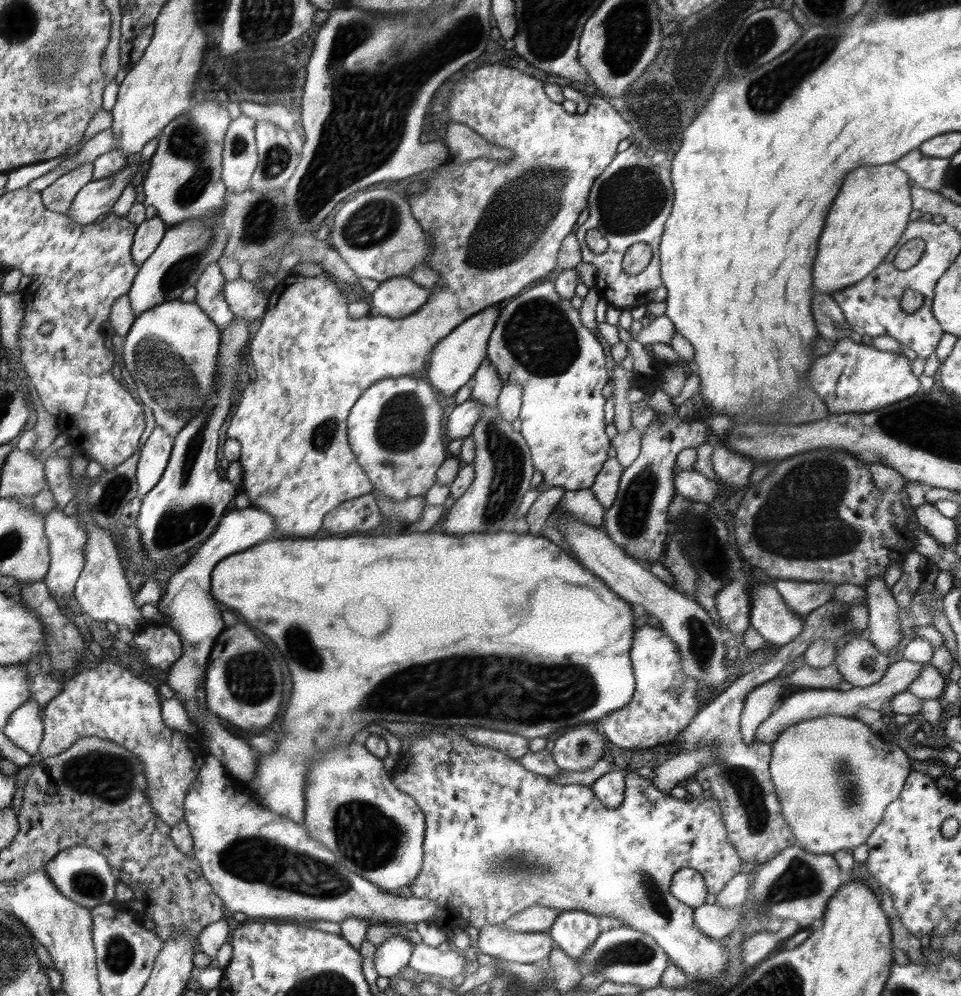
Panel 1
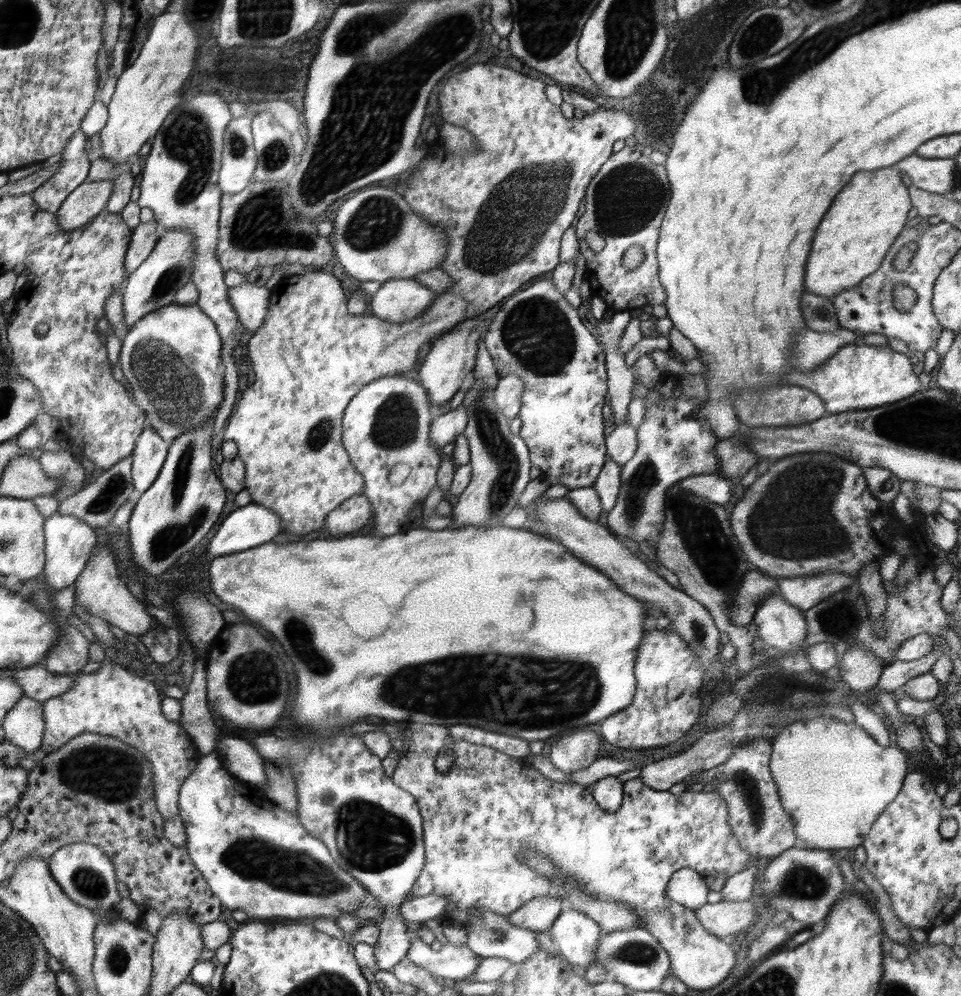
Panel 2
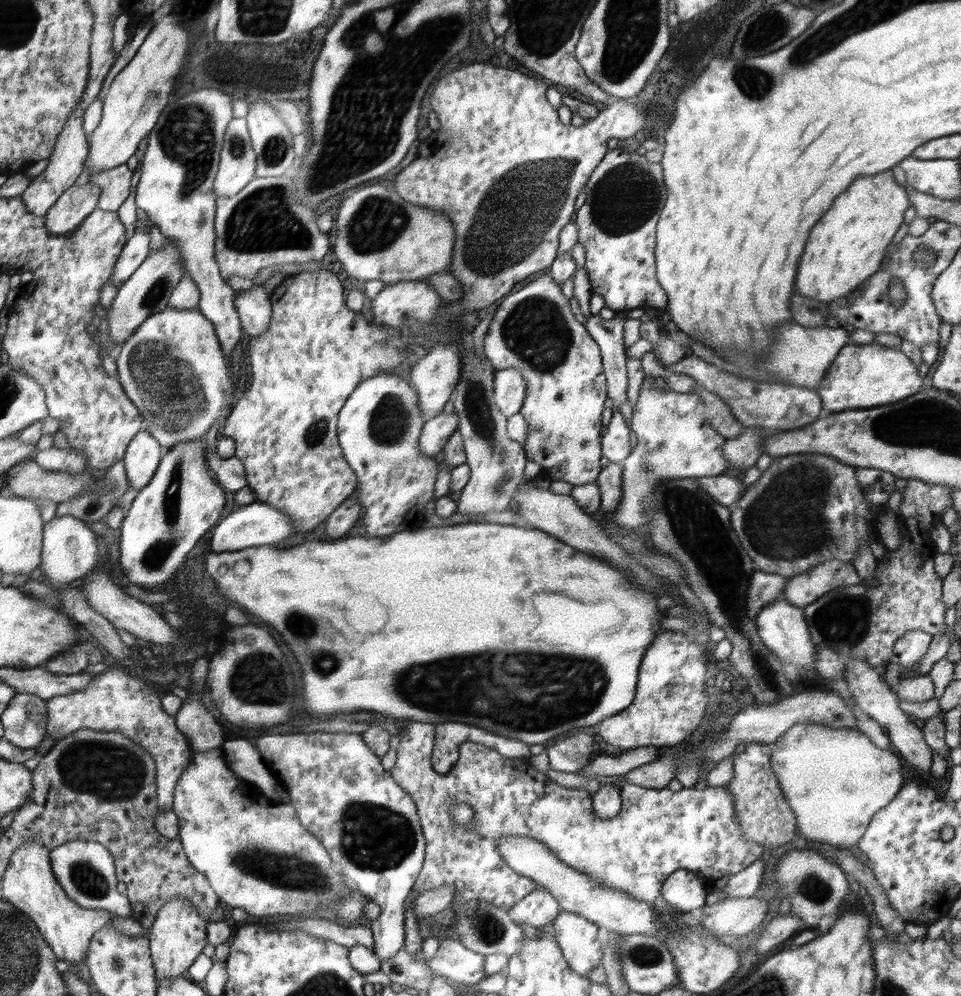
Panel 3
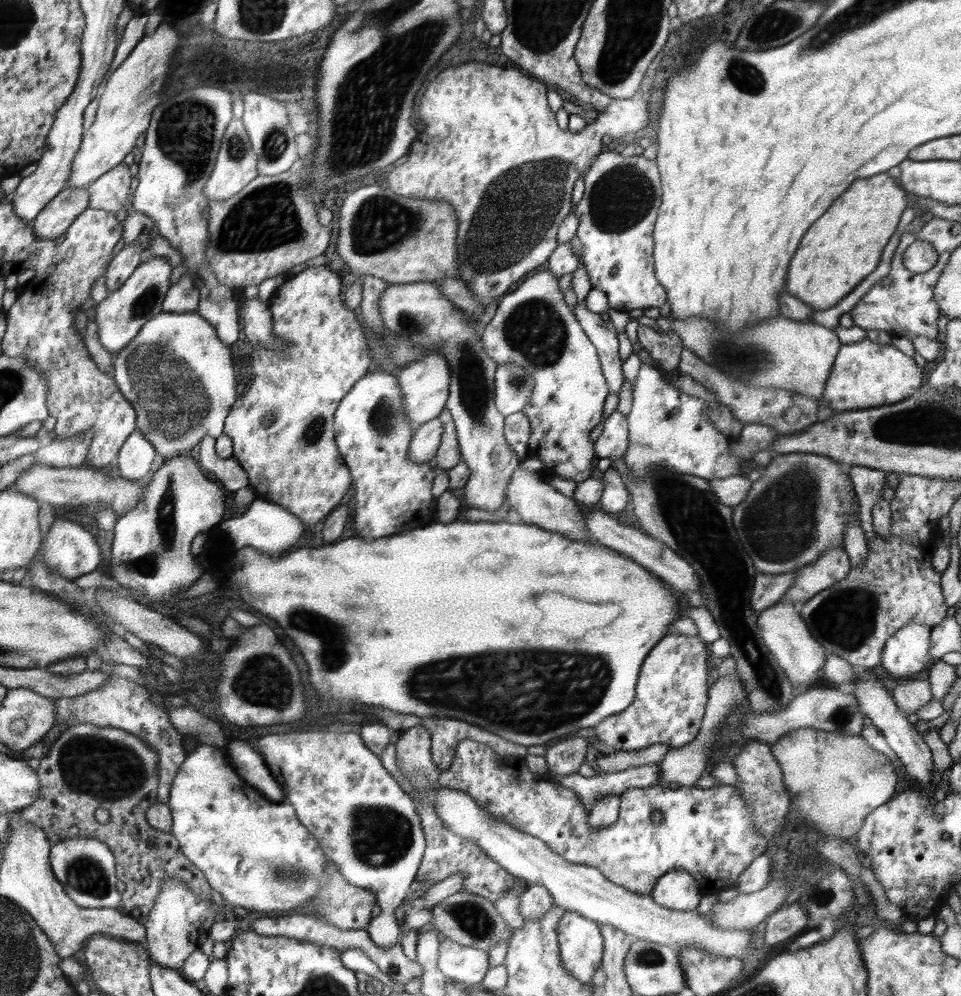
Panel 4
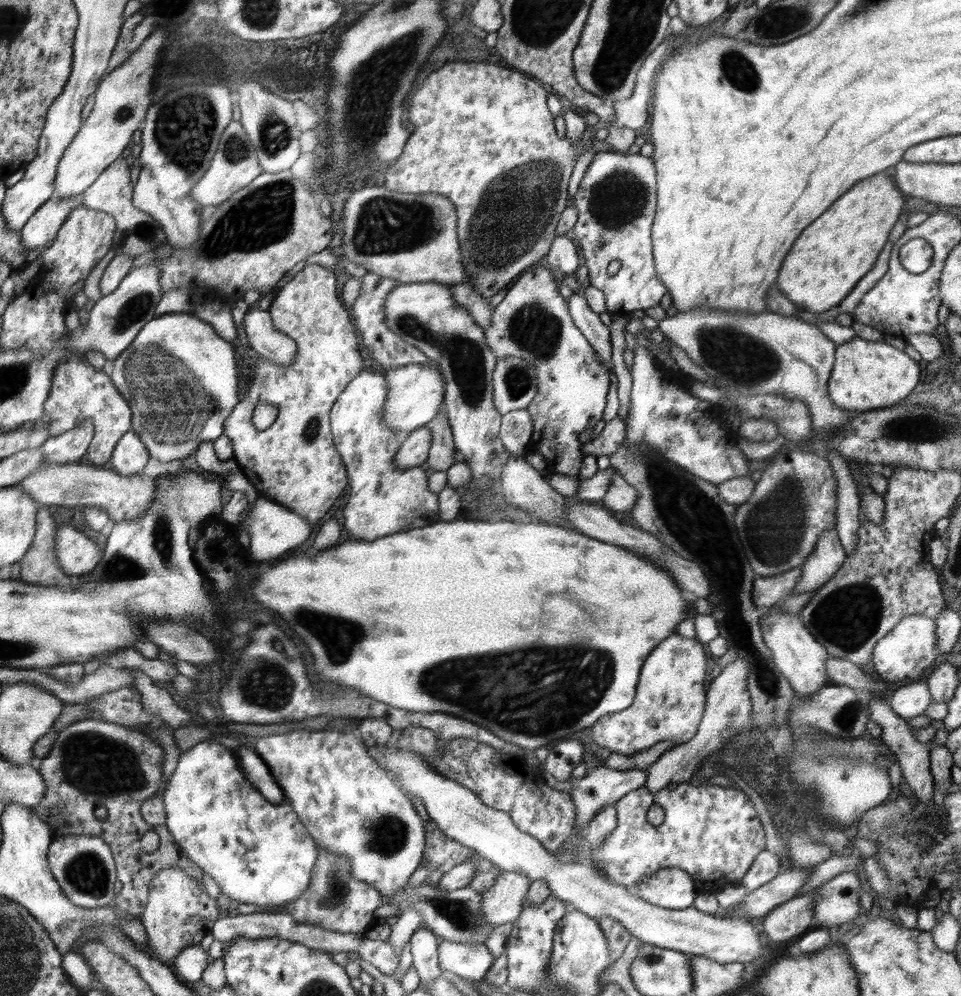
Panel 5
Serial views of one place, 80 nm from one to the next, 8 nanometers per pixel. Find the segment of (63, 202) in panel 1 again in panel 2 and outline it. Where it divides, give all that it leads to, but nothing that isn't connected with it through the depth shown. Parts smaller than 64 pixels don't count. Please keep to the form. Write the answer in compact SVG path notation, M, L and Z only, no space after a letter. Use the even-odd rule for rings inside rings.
M78 129L61 155L61 165L44 184L41 184L31 195L41 211L54 214L64 199L86 180L91 155L87 152L88 137Z

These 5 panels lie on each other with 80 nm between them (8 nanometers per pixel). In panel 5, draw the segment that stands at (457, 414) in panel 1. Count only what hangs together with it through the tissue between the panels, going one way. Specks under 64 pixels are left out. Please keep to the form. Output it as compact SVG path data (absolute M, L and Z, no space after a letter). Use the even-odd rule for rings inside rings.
M426 425L413 430L403 441L396 451L395 465L401 469L420 467L427 461L432 433Z

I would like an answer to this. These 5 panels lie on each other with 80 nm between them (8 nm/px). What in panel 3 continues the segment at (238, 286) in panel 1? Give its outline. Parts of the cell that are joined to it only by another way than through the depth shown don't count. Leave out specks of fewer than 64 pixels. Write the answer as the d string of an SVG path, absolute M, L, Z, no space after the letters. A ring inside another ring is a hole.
M252 286L248 290L237 291L234 304L241 320L241 327L251 338L258 338L268 328L272 302L262 286Z

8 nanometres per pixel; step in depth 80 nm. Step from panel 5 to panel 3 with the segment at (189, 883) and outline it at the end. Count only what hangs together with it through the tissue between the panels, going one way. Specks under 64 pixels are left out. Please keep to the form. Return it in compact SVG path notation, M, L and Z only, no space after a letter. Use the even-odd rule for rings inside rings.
M184 897L170 899L158 912L155 921L148 930L151 960L158 980L161 978L177 978L190 969L196 957L207 945L207 924L210 920L200 918L198 909Z

